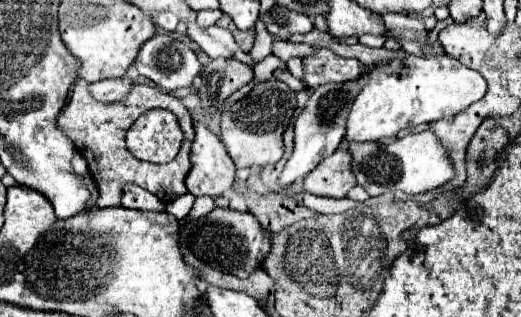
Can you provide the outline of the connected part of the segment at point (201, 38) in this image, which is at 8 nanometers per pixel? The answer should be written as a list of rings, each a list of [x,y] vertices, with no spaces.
[[[194,19],[192,25],[188,23],[186,33],[190,35],[190,39],[194,39],[200,45],[200,49],[204,53],[208,53],[208,57],[212,57],[212,59],[214,57],[234,57],[234,59],[246,63],[248,67],[254,67],[254,61],[252,61],[250,53],[244,53],[226,29],[220,29],[216,25],[202,29],[202,27],[198,27],[198,23]]]

